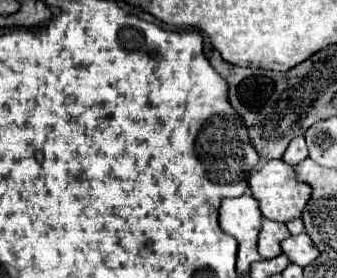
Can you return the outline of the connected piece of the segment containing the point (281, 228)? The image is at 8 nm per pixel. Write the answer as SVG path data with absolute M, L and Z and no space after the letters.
M262 221L262 229L258 235L258 253L262 259L272 259L278 257L282 253L280 249L280 241L290 237L288 229L284 223L276 223L276 221Z

